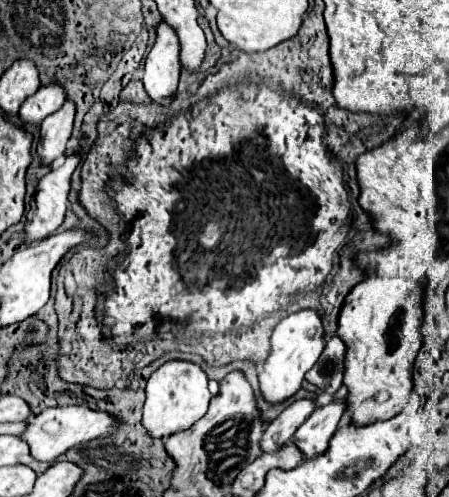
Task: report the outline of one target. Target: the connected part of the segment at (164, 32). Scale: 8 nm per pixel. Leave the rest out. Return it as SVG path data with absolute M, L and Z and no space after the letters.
M160 22L156 28L156 42L146 58L144 86L152 102L168 106L178 88L180 78L180 46L174 28Z

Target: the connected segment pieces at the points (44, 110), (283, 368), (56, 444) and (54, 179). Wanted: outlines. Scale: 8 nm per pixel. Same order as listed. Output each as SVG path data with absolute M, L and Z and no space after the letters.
M50 82L50 86L40 86L36 94L26 98L20 108L20 118L30 124L40 124L48 114L62 108L66 102L66 90L58 86L58 82Z
M300 310L278 322L270 338L270 354L258 372L258 384L262 398L268 404L282 404L302 388L304 374L314 366L324 350L322 320L314 310Z
M66 406L66 408L46 408L34 418L26 422L26 430L20 434L24 442L30 446L30 454L40 462L54 462L58 456L62 456L72 446L78 446L82 442L90 442L98 436L112 434L116 430L116 420L106 412L94 412L86 406Z
M72 154L66 158L64 166L46 174L36 188L36 194L30 204L30 212L26 214L24 224L24 238L22 244L34 244L50 234L62 224L66 206L68 206L68 192L70 192L70 176L80 162L80 154Z

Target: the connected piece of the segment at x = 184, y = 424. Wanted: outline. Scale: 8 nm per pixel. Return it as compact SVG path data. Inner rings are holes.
M182 360L166 362L150 376L146 384L142 426L152 438L166 438L174 432L188 430L192 424L196 424L206 414L208 402L210 402L208 378L200 366Z

